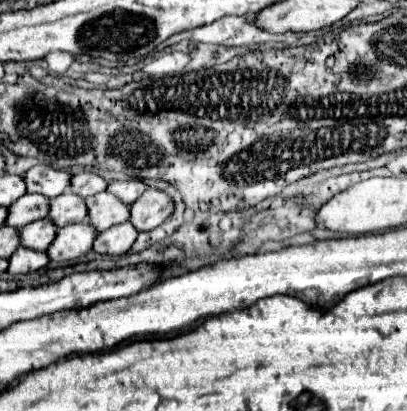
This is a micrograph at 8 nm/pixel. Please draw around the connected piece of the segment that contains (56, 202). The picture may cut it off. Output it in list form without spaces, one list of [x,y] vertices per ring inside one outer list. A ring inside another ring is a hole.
[[[64,192],[50,200],[50,218],[56,226],[68,226],[86,220],[86,200],[74,196],[72,192]]]

